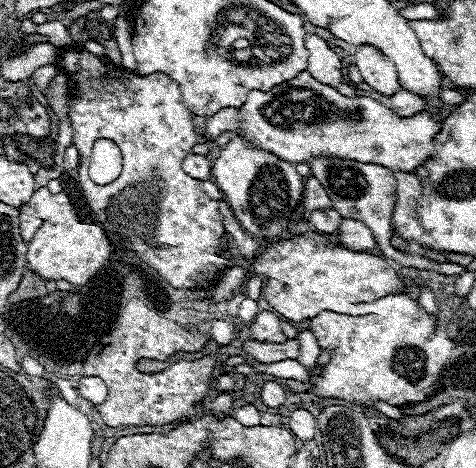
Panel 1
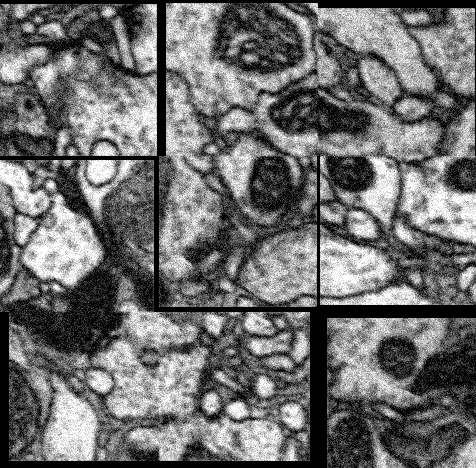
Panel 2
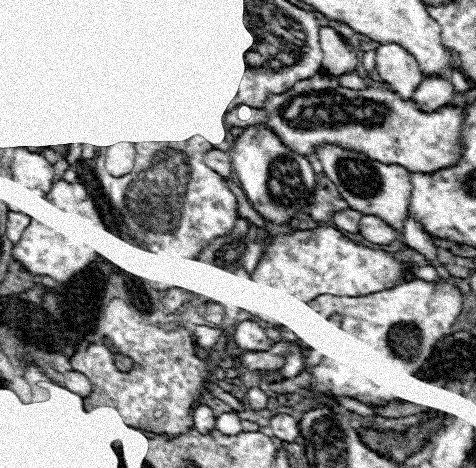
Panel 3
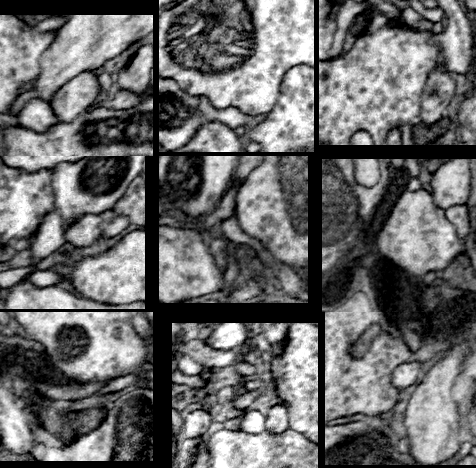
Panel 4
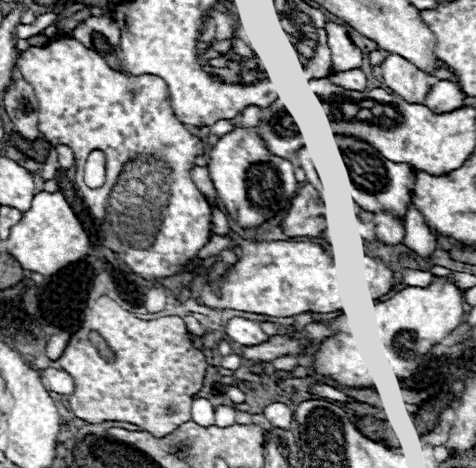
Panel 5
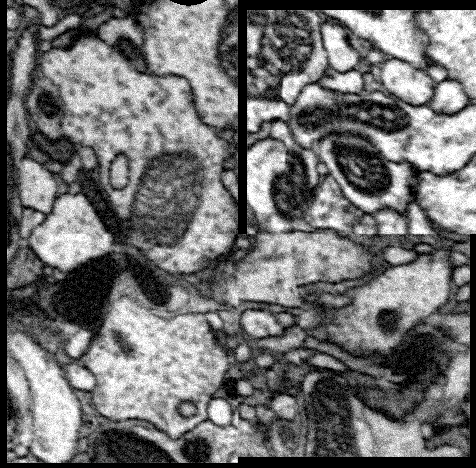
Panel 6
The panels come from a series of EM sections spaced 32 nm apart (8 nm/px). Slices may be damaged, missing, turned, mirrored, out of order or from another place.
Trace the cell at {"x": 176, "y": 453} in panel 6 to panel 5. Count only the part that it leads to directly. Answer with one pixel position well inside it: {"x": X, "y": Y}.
{"x": 190, "y": 452}

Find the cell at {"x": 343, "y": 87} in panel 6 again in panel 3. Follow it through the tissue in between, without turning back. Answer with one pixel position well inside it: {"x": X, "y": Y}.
{"x": 351, "y": 79}

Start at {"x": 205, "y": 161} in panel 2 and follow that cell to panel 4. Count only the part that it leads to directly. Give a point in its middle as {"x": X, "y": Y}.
{"x": 248, "y": 160}

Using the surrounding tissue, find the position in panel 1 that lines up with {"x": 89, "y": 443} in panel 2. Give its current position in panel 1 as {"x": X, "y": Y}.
{"x": 82, "y": 449}

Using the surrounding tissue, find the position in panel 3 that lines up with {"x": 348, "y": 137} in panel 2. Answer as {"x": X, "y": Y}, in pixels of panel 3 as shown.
{"x": 361, "y": 130}

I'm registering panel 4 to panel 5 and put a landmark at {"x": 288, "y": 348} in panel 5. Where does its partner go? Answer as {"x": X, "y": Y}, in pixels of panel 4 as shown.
{"x": 183, "y": 352}

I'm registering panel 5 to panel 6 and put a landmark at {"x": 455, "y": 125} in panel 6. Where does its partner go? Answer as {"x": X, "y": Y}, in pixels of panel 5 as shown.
{"x": 453, "y": 124}

